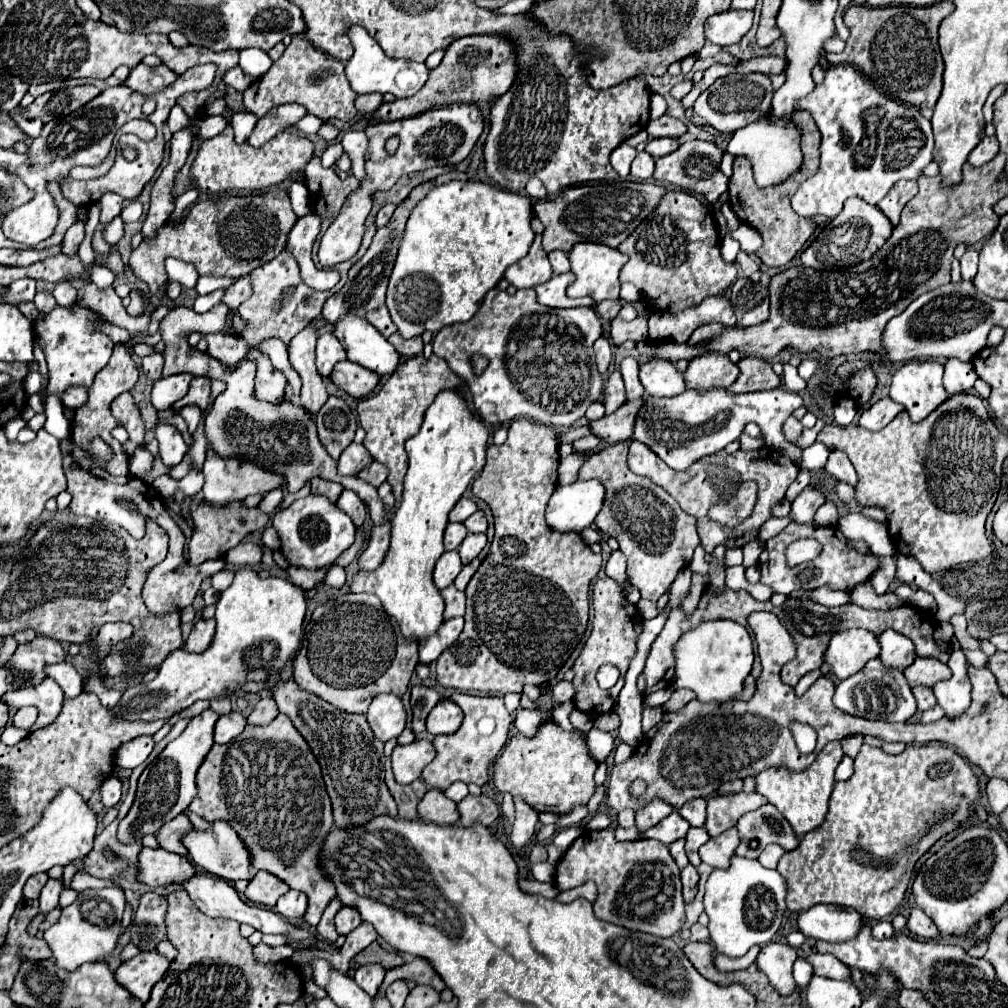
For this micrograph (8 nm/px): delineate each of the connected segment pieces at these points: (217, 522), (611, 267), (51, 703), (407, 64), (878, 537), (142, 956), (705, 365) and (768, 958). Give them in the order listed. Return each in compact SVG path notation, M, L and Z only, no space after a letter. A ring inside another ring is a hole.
M191 504L191 514L193 514L193 536L189 542L189 564L197 566L205 560L219 560L227 554L227 550L235 548L247 534L261 530L269 524L269 518L259 512L257 508L241 508L241 504L231 504L229 508L209 508L209 504Z
M581 242L575 244L573 250L569 252L569 260L571 260L571 270L575 272L577 280L567 288L567 296L569 298L579 298L579 296L591 296L595 302L601 300L615 300L623 306L629 305L627 302L619 298L619 272L623 268L623 264L627 262L629 256L625 256L619 250L613 250L605 244L593 244L593 242Z
M43 678L37 686L27 686L19 688L13 692L5 692L1 698L7 706L13 708L23 708L23 706L37 706L39 708L39 718L31 727L30 731L34 732L39 728L49 725L53 722L61 710L63 704L63 690L53 678Z
M351 26L347 30L349 40L355 48L355 54L351 56L351 60L345 64L345 74L349 78L351 88L357 94L369 94L369 92L391 92L397 98L409 98L413 94L417 94L417 90L423 88L423 84L429 78L429 70L425 64L413 62L413 60L397 60L397 58L389 58L385 56L383 48L377 44L375 38L369 36L369 32L363 26Z
M861 512L843 514L837 522L837 528L849 540L863 540L875 556L887 556L895 552L887 534L887 526L873 518L863 516Z
M157 950L139 952L137 956L123 962L115 970L117 982L123 984L141 1002L147 1002L149 994L151 994L151 988L155 986L157 980L163 978L169 964L171 962L165 956L161 956Z
M705 352L693 358L685 370L687 388L707 392L713 388L727 388L739 376L739 366L733 364L725 354Z
M769 942L761 948L755 964L761 972L767 974L771 986L781 996L791 996L797 990L797 984L791 976L793 962L797 960L797 952L789 944L781 942Z

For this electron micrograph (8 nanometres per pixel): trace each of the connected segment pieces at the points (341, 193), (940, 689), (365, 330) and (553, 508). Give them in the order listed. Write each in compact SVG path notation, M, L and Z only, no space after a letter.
M313 156L305 168L305 182L309 188L311 204L315 204L315 212L321 216L321 230L314 243L313 260L318 269L323 269L318 261L318 249L321 238L337 216L345 196L357 188L357 178L339 178L333 168L323 168L321 158Z
M953 650L947 662L953 676L945 682L939 682L933 692L937 696L937 704L945 710L945 716L961 716L971 704L971 682L967 676L967 658L963 650Z
M341 316L335 326L335 334L343 342L351 362L363 364L379 376L391 376L399 368L401 356L393 344L381 336L381 332L377 332L377 328L373 328L365 318Z
M579 480L567 486L557 486L545 512L547 524L557 532L581 532L585 526L591 526L599 514L605 500L605 486L601 480Z

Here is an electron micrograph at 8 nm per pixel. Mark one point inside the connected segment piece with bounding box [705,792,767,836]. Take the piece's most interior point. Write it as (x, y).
(723, 812)

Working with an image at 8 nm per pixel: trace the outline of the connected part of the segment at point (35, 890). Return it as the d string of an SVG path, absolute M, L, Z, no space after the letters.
M45 872L31 876L31 878L27 880L25 888L23 888L23 896L25 896L25 898L29 898L29 900L37 900L37 898L39 898L41 888L43 888L43 886L45 886L45 882L47 882L47 878L49 878L49 876L47 876Z

